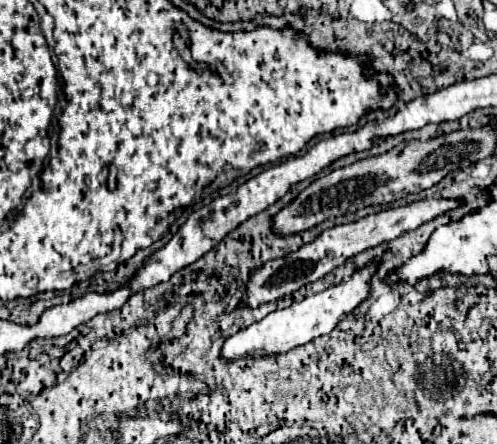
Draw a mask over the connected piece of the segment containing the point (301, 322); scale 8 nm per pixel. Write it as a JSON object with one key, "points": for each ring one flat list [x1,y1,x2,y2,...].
{"points":[[370,263,366,267,362,267,360,271,356,271,348,281,342,281,334,287,328,287,322,293,316,295,308,295,298,303,292,303,286,309,278,309,268,313,262,321,252,323,246,329,240,329,236,335,228,337,220,349,220,357,224,361,234,361,234,359,242,359,242,357,264,357,264,355,278,355,278,353,286,353,294,347,306,345,308,341,330,333,342,315,348,315,350,311,354,311,368,295,370,295,370,285,368,279,370,275,376,273,376,265]]}

